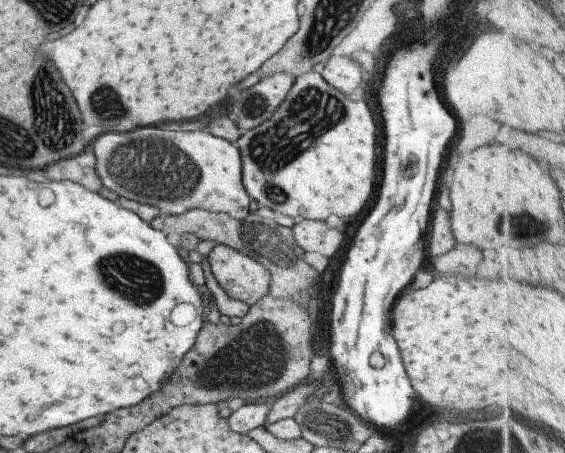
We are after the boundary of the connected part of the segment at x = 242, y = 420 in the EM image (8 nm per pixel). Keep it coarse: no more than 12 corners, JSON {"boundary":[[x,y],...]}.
{"boundary":[[274,400],[244,403],[227,419],[231,431],[247,435],[265,423]]}

